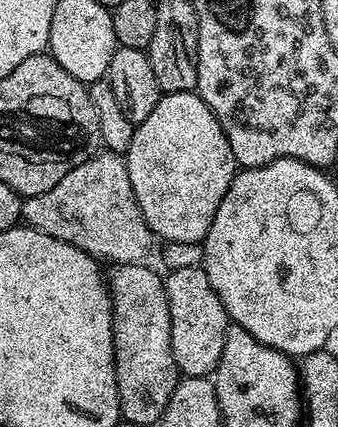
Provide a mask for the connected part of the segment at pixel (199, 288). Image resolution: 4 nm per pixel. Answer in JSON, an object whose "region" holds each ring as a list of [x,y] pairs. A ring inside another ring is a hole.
{"region":[[[201,266],[176,269],[165,276],[166,296],[168,297],[168,309],[172,321],[172,357],[179,372],[183,376],[210,377],[218,368],[220,353],[224,353],[224,337],[226,331],[232,325],[230,316],[226,314],[220,297],[216,297],[216,289],[212,289],[212,281],[208,281],[208,273]]]}

